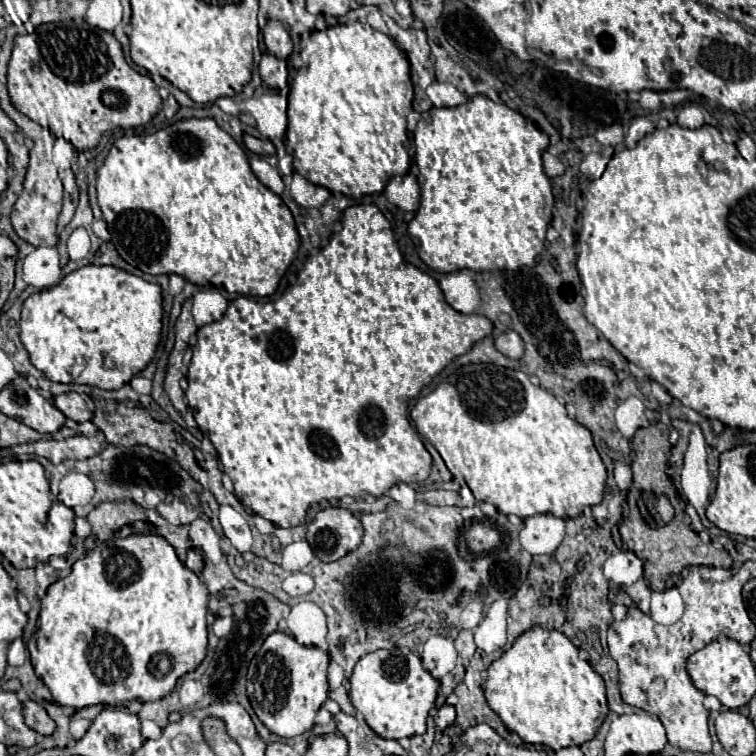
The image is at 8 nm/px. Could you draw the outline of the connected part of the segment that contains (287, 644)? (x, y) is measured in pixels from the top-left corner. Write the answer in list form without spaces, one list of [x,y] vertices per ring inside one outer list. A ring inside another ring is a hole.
[[[284,632],[270,634],[258,656],[248,666],[248,698],[260,722],[280,738],[294,738],[310,732],[314,716],[328,698],[328,668],[330,656],[320,648],[298,644]]]

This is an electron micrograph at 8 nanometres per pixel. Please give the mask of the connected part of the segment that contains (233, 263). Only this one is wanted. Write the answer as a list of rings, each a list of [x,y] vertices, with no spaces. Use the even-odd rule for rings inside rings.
[[[188,118],[178,120],[154,134],[142,134],[142,136],[122,136],[114,142],[110,148],[104,166],[98,170],[96,176],[96,190],[98,190],[98,206],[104,214],[104,220],[108,224],[108,230],[112,234],[112,244],[116,246],[118,254],[132,266],[140,268],[146,274],[178,274],[184,280],[198,284],[198,286],[214,286],[216,290],[226,290],[228,294],[242,294],[242,296],[270,296],[278,288],[280,278],[292,264],[298,248],[300,248],[300,236],[296,232],[294,218],[288,210],[288,206],[282,202],[278,194],[274,194],[270,188],[266,188],[252,172],[248,164],[246,152],[238,146],[238,142],[224,132],[212,118]]]

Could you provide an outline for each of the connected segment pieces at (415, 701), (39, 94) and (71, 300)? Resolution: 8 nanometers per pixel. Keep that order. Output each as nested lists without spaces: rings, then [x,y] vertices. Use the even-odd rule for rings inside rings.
[[[376,650],[358,660],[350,676],[350,700],[364,720],[382,738],[410,738],[426,732],[426,718],[438,694],[438,682],[424,670],[420,656],[394,650]]]
[[[74,20],[42,24],[32,34],[16,36],[8,64],[8,92],[12,104],[22,114],[48,128],[54,136],[66,138],[80,152],[96,148],[106,130],[142,126],[150,122],[162,108],[162,98],[156,84],[150,76],[140,74],[132,66],[128,66],[122,54],[122,46],[112,32],[90,28],[88,24],[78,26]]]
[[[94,264],[82,266],[82,268],[74,270],[74,272],[70,272],[60,284],[28,296],[26,302],[24,302],[22,320],[20,320],[20,340],[22,340],[24,348],[30,354],[30,362],[40,372],[44,372],[48,380],[64,382],[64,384],[70,384],[70,382],[88,384],[88,386],[96,386],[96,388],[102,388],[102,390],[118,390],[122,384],[128,384],[134,376],[138,376],[148,366],[148,362],[154,358],[156,348],[160,344],[160,332],[162,332],[162,288],[160,288],[160,284],[146,282],[146,280],[142,280],[142,278],[138,278],[134,274],[128,274],[128,272],[120,270],[120,268],[114,268],[114,266],[94,266]]]

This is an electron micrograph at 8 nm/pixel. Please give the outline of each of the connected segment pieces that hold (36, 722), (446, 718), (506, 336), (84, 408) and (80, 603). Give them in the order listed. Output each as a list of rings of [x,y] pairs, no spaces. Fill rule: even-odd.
[[[28,700],[24,704],[24,718],[30,728],[34,728],[42,736],[50,736],[56,730],[54,720],[48,716],[48,712],[34,700]]]
[[[444,704],[436,712],[436,727],[440,731],[444,731],[447,727],[454,724],[456,718],[456,710],[454,706]]]
[[[506,330],[494,336],[494,346],[508,358],[518,360],[524,354],[524,344],[522,338],[514,330]]]
[[[78,392],[60,394],[54,398],[54,406],[74,422],[88,422],[94,416],[94,402],[90,400],[88,394],[78,394]]]
[[[132,534],[128,538],[112,538],[112,540],[96,544],[96,548],[92,548],[82,560],[74,562],[72,574],[68,574],[66,578],[56,580],[46,590],[46,598],[42,602],[42,610],[40,610],[40,618],[38,618],[38,630],[36,630],[34,638],[28,644],[30,646],[32,666],[34,666],[36,674],[42,678],[42,682],[50,688],[52,698],[60,706],[70,706],[70,708],[78,710],[78,708],[92,706],[92,704],[126,706],[132,700],[154,702],[154,700],[160,700],[162,696],[166,696],[168,692],[172,692],[178,678],[184,676],[190,670],[196,670],[198,664],[204,660],[206,648],[208,648],[208,638],[206,638],[206,628],[204,628],[206,612],[208,612],[208,590],[206,590],[206,586],[198,580],[198,576],[190,568],[186,568],[178,560],[176,550],[162,536]]]

